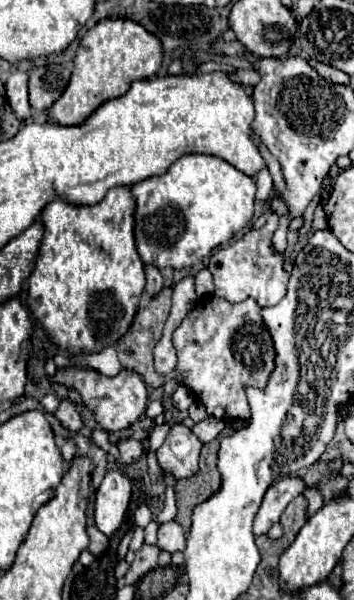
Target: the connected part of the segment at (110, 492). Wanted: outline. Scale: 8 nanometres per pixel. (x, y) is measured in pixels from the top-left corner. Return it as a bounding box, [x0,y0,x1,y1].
[94,471,130,535]

